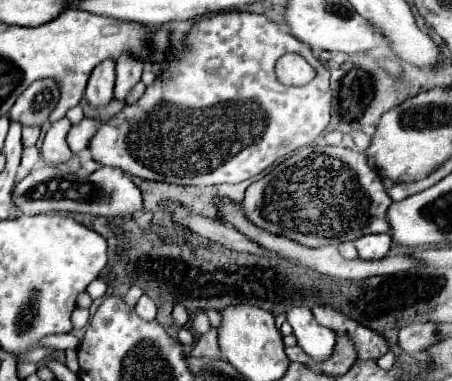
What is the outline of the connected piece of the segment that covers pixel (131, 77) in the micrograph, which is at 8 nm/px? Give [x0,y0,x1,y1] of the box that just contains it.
[114,53,144,99]

